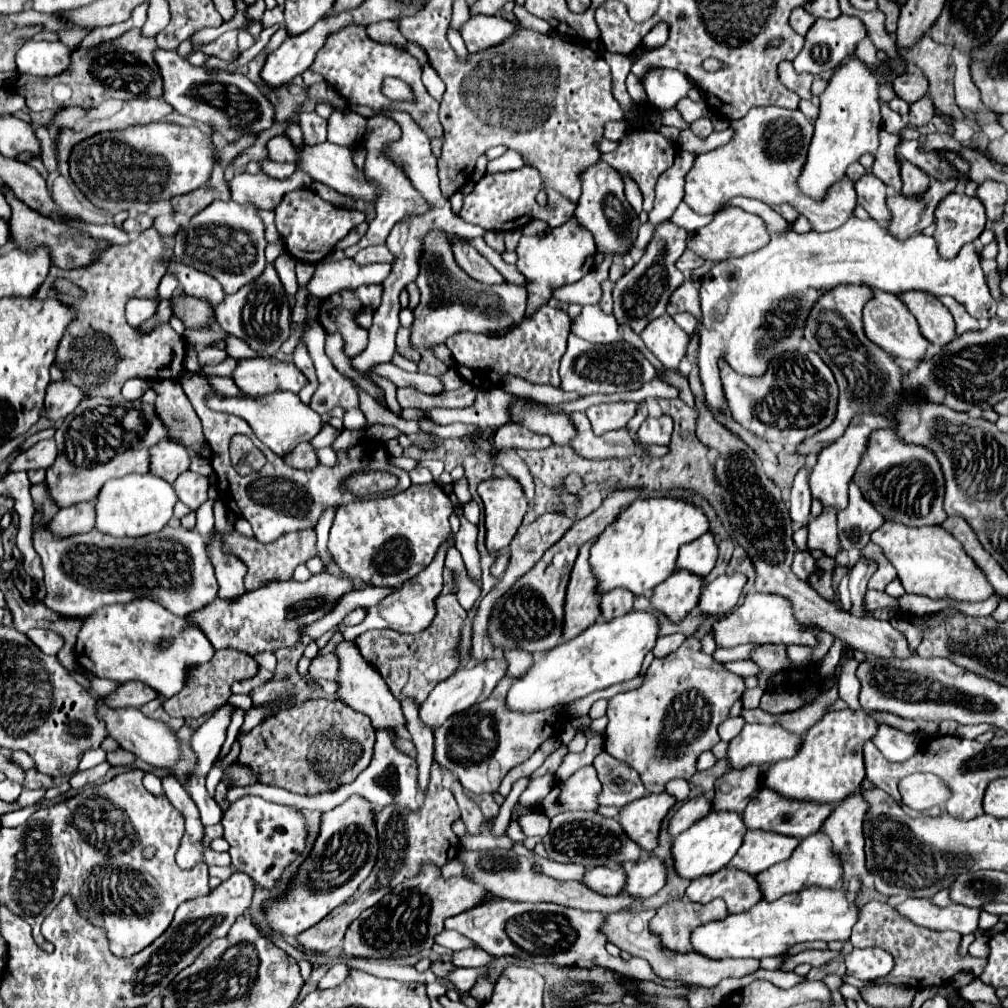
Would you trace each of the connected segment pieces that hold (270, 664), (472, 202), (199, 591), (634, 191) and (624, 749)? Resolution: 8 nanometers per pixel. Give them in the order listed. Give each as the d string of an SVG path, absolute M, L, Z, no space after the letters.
M263 652L253 656L259 666L273 672L276 665L277 659L272 652Z
M521 167L521 169L509 171L509 173L487 173L485 179L481 179L475 185L475 189L465 197L465 205L461 209L461 219L471 225L479 225L479 227L493 229L493 231L513 231L513 229L527 225L533 219L541 219L549 227L559 227L559 225L567 223L575 213L575 203L567 201L561 193L549 191L549 203L553 203L555 207L543 209L535 201L535 195L541 189L545 189L543 179L531 167Z
M43 513L33 515L33 547L39 553L45 569L45 597L43 605L61 617L87 617L99 607L113 603L131 603L133 599L147 597L163 605L175 615L189 615L203 605L217 599L217 579L213 565L205 553L205 539L183 527L163 527L159 533L147 537L107 537L97 529L71 537L55 537L49 531L49 523L43 523Z
M621 175L623 177L623 183L625 183L625 197L627 197L627 201L631 203L631 207L637 211L637 213L641 213L643 209L641 209L641 203L643 203L643 197L641 197L641 193L639 193L639 187L635 185L635 181L631 181L631 177L627 177L627 175Z
M687 637L683 645L677 651L669 653L665 659L653 659L641 687L617 693L613 699L609 699L605 751L611 757L625 761L629 767L633 767L639 773L647 793L661 793L665 791L667 781L677 777L689 779L695 775L697 757L719 743L717 727L727 719L731 705L741 697L743 691L745 685L739 675L723 669L723 665L713 661L711 655L701 653L701 643L697 637Z

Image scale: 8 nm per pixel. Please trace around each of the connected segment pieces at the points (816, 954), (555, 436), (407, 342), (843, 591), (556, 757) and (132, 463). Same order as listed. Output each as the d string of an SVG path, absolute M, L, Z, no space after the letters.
M803 951L803 953L797 953L793 955L791 959L787 959L783 965L781 965L781 971L793 971L799 963L809 963L811 967L823 967L825 963L829 963L831 959L835 957L833 951Z
M517 401L513 405L513 413L511 413L511 421L519 421L523 423L527 429L547 435L553 439L553 443L557 445L569 445L571 439L575 437L575 425L571 425L569 417L559 413L549 413L543 409L523 409L523 405Z
M401 327L397 331L397 353L413 363L419 363L421 353L415 353L415 349L411 349L411 329Z
M846 575L840 582L838 591L840 596L840 602L842 604L842 608L845 612L849 612L851 608L851 599L850 599L850 592L848 588L849 583L849 576Z
M563 745L563 747L559 747L557 751L553 751L553 753L545 759L545 763L543 763L531 777L539 777L539 775L545 775L545 773L555 773L565 755L567 755L567 747Z
M89 397L79 403L79 407L63 417L55 431L55 441L57 441L57 461L47 469L47 485L51 491L51 497L57 501L59 507L69 507L79 501L89 501L97 497L105 481L123 477L127 473L147 473L149 471L149 449L151 445L169 439L169 431L159 421L155 413L155 405L145 403L141 399L127 401L125 397Z

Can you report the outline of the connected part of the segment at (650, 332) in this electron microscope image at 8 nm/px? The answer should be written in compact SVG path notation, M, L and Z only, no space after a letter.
M663 315L663 317L657 317L655 321L651 321L643 329L641 339L643 339L645 347L667 369L677 369L677 365L689 345L689 335L683 329L679 329L669 315Z

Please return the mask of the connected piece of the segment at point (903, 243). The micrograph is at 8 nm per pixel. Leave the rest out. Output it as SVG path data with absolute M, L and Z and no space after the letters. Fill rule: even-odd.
M731 199L725 205L735 205L745 211L761 215L773 239L767 247L757 253L749 253L739 259L723 261L713 265L709 273L701 277L701 311L703 321L699 327L699 379L703 383L705 399L713 409L723 409L723 387L719 379L719 359L725 359L737 373L743 375L763 375L767 365L767 353L763 353L763 325L767 325L771 313L775 323L775 335L787 327L787 311L791 313L791 327L803 327L811 303L787 303L809 299L809 291L829 291L841 283L859 283L859 285L877 285L881 291L901 293L901 291L927 291L935 297L949 295L961 303L967 313L975 319L995 317L997 303L989 293L985 275L979 265L979 253L975 245L969 243L961 249L955 259L943 259L937 253L937 243L933 237L915 235L907 239L897 239L881 225L875 225L873 219L861 221L851 217L845 225L829 233L809 231L797 235L787 231L785 219L755 199ZM791 243L791 245L787 245ZM777 307L779 315L777 315Z

